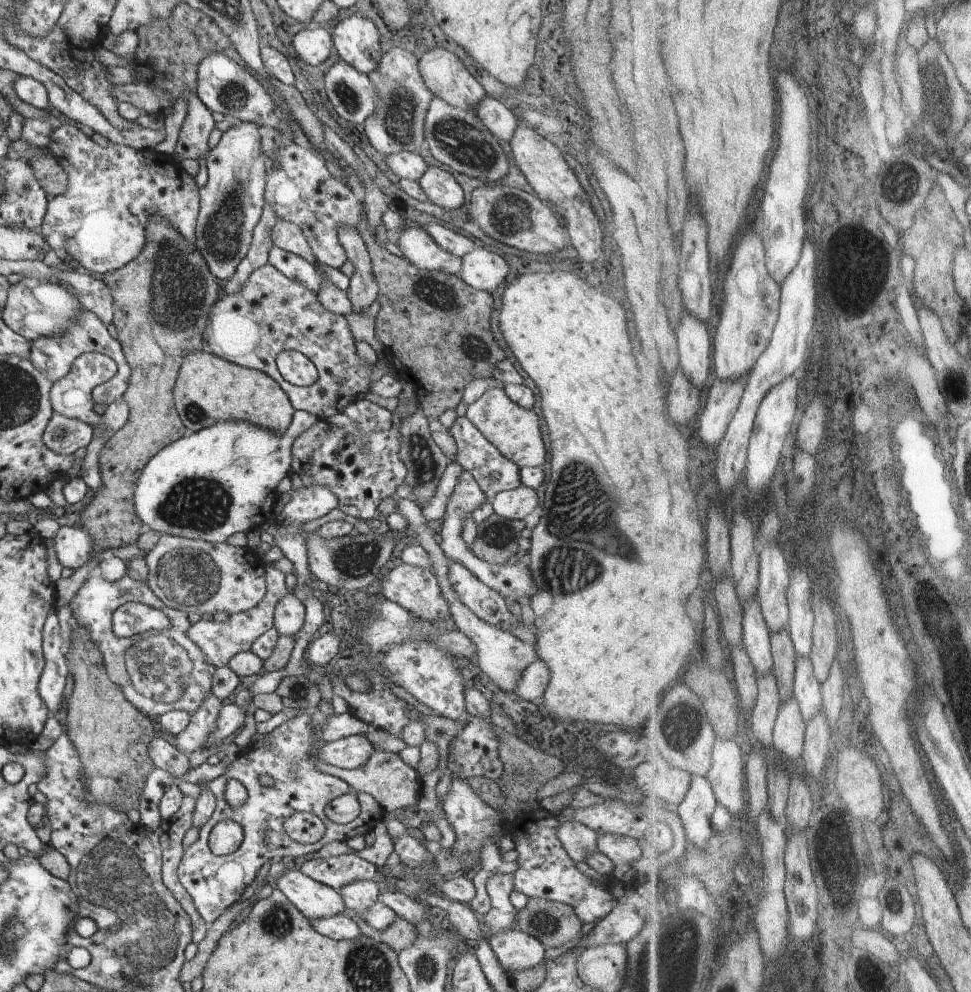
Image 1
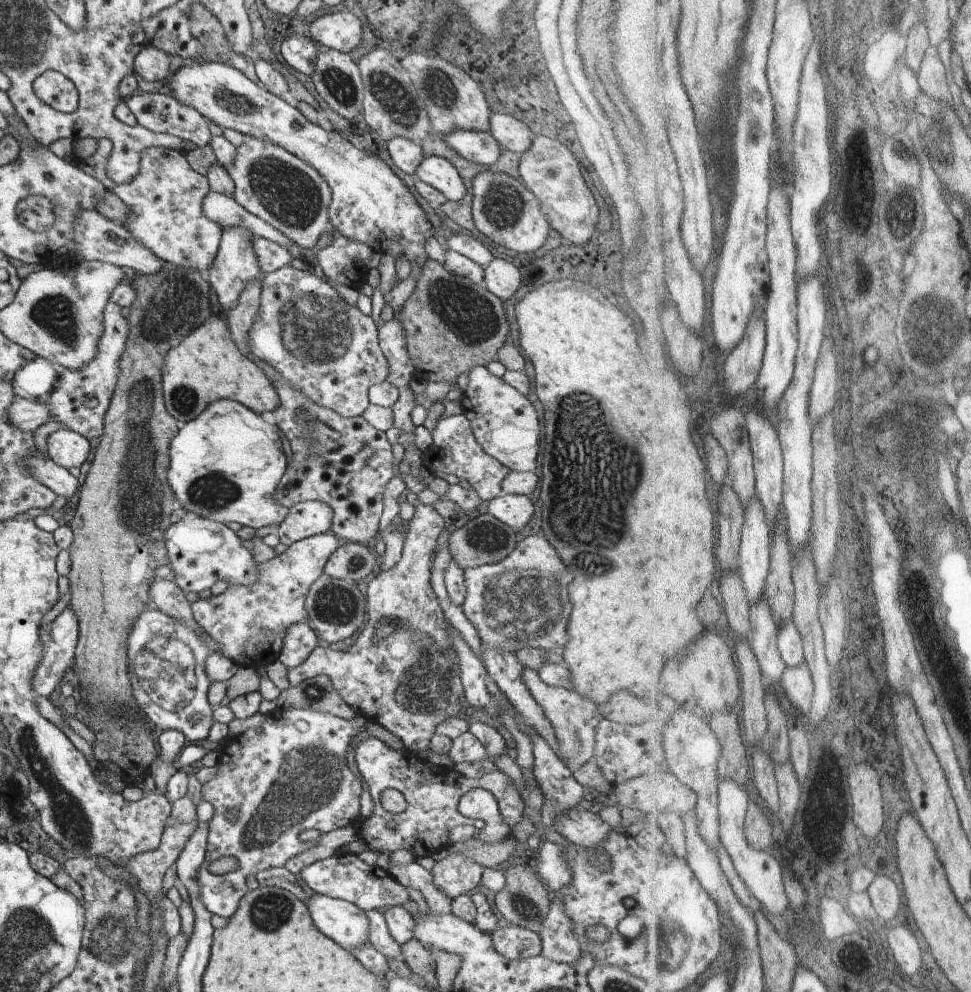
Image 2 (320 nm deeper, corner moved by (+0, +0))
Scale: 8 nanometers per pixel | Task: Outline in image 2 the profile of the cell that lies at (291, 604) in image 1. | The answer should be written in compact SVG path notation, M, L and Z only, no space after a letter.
M310 623L290 625L278 658L288 669L297 667L318 647L316 632Z

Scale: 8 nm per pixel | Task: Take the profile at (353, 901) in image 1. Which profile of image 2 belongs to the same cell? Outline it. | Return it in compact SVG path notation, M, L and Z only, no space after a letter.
M382 911L366 912L369 920L369 944L380 951L386 958L403 960L401 944L396 942L387 927Z

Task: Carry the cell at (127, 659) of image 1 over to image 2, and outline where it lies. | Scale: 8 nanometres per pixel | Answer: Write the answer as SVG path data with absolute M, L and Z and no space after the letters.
M153 605L135 616L134 622L127 640L127 662L133 695L141 716L150 718L164 731L174 729L183 732L189 744L208 739L208 732L215 720L207 697L212 684L205 671L206 657L211 654L207 644L196 628L183 625Z

